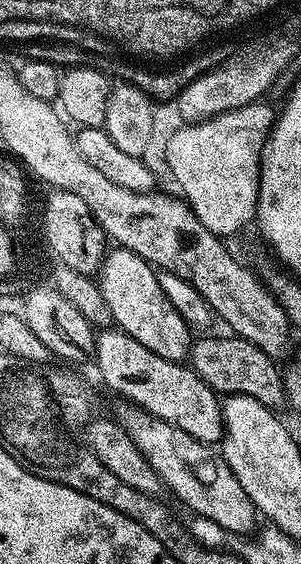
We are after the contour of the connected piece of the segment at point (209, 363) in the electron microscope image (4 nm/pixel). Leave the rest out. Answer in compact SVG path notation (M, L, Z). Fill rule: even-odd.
M195 338L188 356L189 366L193 367L199 377L213 391L218 392L219 396L247 395L271 409L283 406L283 372L280 370L279 364L246 339L229 338Z

